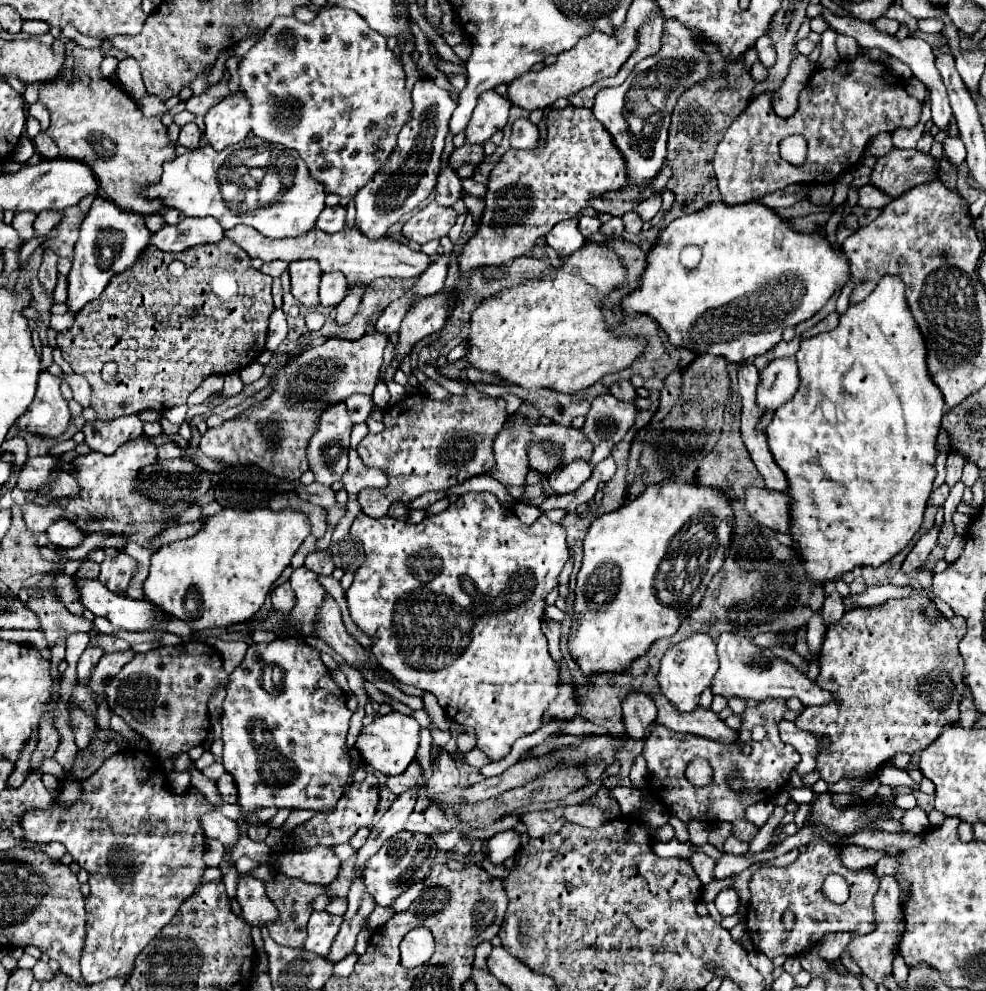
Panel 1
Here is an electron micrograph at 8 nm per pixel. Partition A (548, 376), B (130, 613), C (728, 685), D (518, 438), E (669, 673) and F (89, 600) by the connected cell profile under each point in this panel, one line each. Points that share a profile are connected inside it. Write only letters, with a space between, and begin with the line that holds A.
A
B F
C
D
E

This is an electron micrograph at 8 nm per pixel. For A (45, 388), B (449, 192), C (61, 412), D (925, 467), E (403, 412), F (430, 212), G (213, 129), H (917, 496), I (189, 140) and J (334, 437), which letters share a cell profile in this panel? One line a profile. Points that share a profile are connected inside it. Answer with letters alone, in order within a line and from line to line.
A C
B
D H
E
F
G
I
J

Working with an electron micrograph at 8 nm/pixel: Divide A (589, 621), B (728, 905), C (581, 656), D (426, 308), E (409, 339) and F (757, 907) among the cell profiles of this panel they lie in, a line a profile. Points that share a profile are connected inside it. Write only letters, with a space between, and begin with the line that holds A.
A C
B
D E
F

